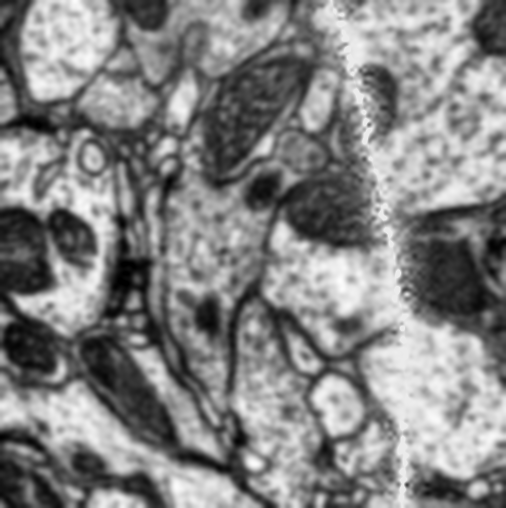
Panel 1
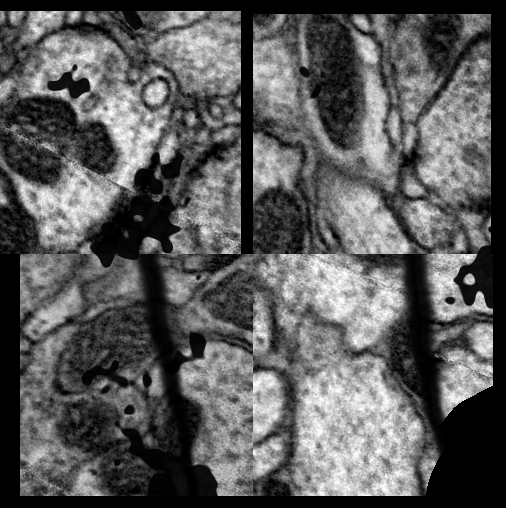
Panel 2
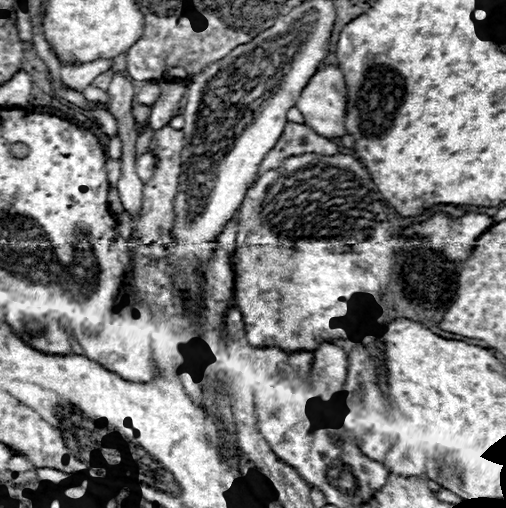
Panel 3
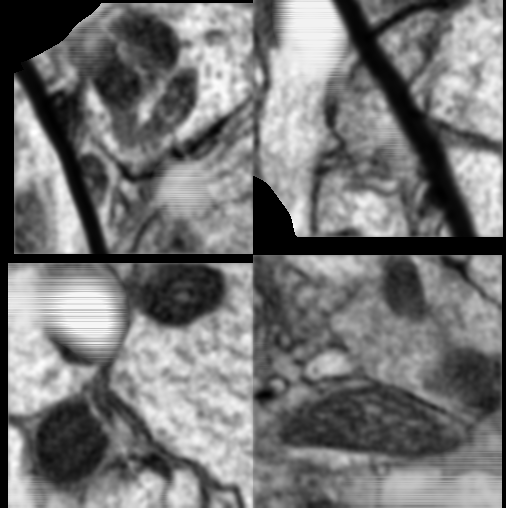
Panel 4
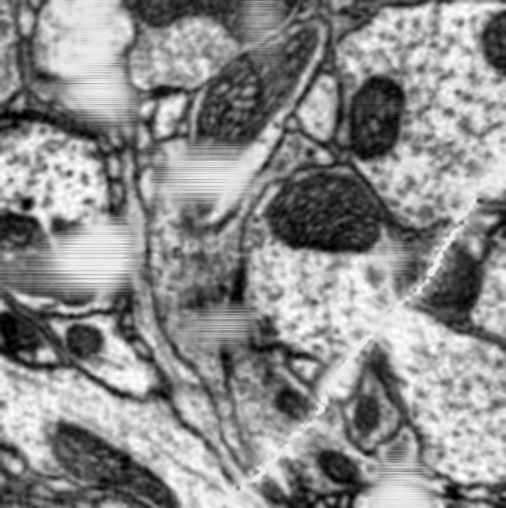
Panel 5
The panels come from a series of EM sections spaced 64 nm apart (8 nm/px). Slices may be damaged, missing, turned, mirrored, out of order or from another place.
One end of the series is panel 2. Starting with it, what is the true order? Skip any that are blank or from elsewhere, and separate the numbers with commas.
2, 1, 4, 5, 3

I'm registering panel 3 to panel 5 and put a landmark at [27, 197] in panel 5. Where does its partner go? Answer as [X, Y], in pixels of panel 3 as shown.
[25, 187]

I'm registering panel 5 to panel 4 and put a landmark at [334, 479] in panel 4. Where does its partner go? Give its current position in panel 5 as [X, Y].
[270, 164]

